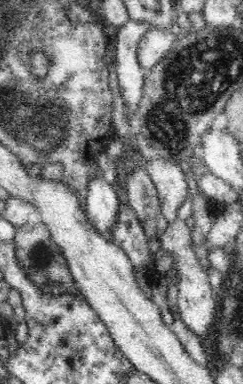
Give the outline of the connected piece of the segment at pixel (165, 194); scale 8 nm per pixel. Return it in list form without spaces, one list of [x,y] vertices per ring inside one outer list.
[[[158,155],[144,165],[158,191],[163,216],[169,222],[177,220],[177,212],[188,196],[188,184],[181,165]]]

